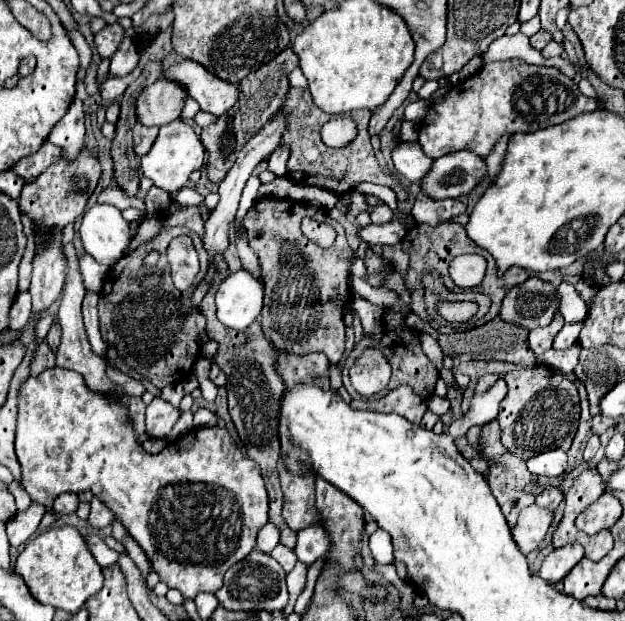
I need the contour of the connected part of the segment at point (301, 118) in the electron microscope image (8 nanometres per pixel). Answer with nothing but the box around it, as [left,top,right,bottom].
[282,89,406,201]

